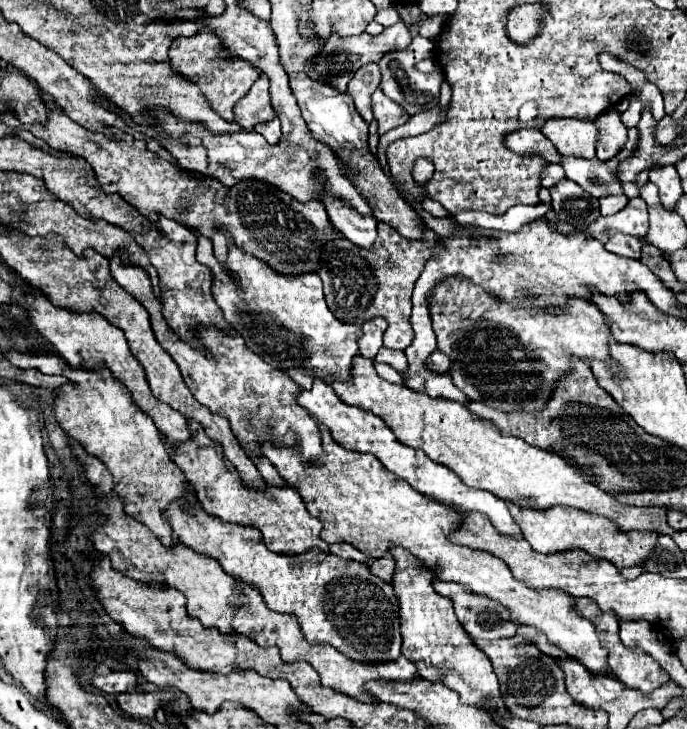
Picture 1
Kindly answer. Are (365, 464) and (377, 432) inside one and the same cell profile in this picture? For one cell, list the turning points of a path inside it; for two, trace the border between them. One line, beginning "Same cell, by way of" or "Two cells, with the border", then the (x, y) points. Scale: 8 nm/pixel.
Two cells, with the border (333, 438), (335, 443), (349, 451), (374, 455), (387, 471), (395, 474), (396, 478), (402, 479)

